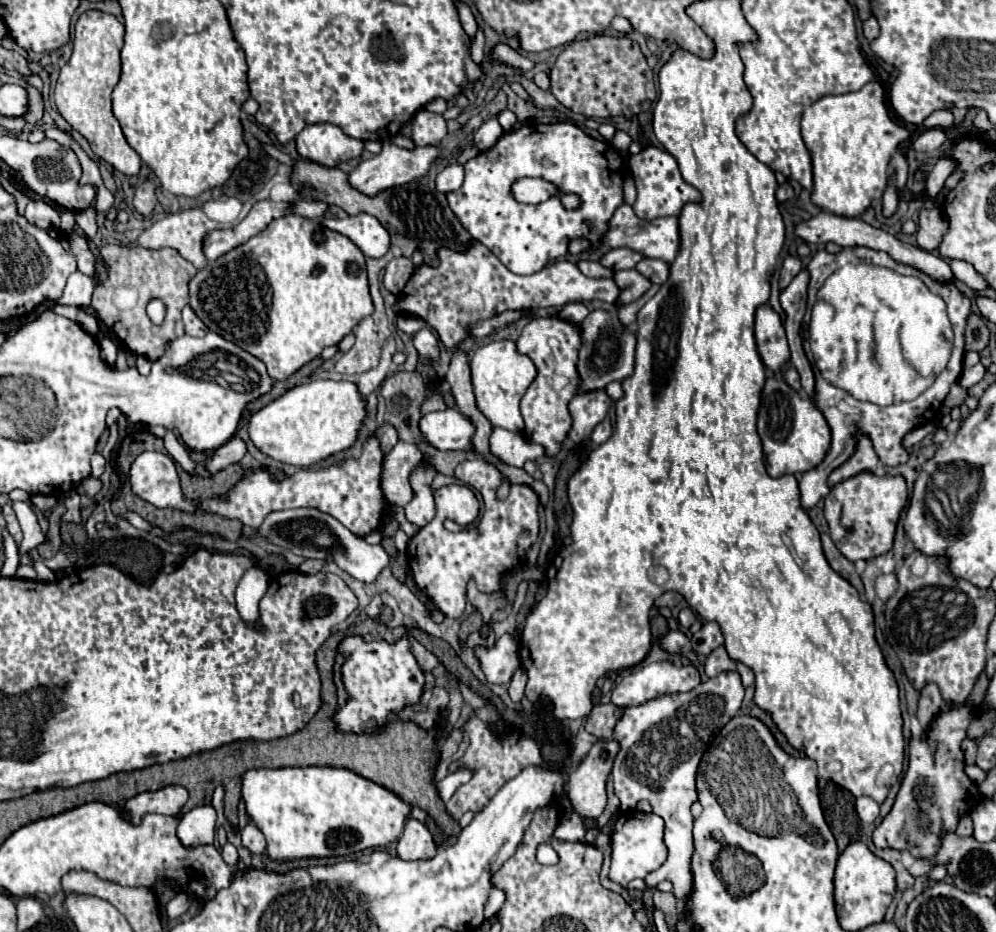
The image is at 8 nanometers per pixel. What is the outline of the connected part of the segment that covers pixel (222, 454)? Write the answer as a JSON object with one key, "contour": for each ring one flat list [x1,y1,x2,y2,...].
{"contour":[[233,437,229,439,225,445,221,445,219,449,213,451,211,459,205,461,205,469,209,473,219,473,221,469,225,469,227,465,233,465,233,463,239,463,243,459,243,455,247,453,247,443]]}

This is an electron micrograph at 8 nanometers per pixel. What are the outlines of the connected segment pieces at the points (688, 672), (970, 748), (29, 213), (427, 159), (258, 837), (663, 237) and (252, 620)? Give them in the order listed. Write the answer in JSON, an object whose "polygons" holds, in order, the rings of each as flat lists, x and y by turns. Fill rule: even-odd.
{"polygons":[[[657,661,657,663,649,663,649,665,635,666,630,670,629,675,625,675,613,689,611,695,611,703,617,707,631,707,631,705,639,705,645,703,653,697,665,695,665,693,677,693,677,691,691,691,701,683,699,671,693,665,681,665,677,667,671,661]],[[965,739,965,741,963,741,963,745,961,745,961,751,963,751,965,763,967,763,967,765,975,765,975,751,977,751,977,747,975,747,975,741,971,741,971,739]],[[29,201,25,209,25,219,41,229,59,229,59,213,45,201]],[[383,139,381,141,381,153,373,155,371,159,363,159,351,173,347,173,347,181,353,189,357,189,359,193,367,195,367,197,373,197,373,195,379,195,381,191,389,189,389,187,397,187,397,185,405,185,409,181,415,181,423,175,427,175,429,167,433,165,435,157,437,157,437,147,417,147,413,151,409,149,401,149,397,145,391,143,391,139]],[[249,823,245,829,241,829,241,839,243,839,243,847,255,855,261,855,265,851,265,837,255,825]],[[623,203,615,215,609,221,609,231,603,239,603,243,611,247,629,247,635,249,647,257,661,259,667,263,673,263,677,257,677,243,679,243,679,231,677,231,677,217,659,217,653,221,639,221,639,217,633,213,631,205]],[[249,567,237,585,237,611,245,625,259,629,261,623,257,619,259,599,265,595,269,587,267,575,259,567]]]}

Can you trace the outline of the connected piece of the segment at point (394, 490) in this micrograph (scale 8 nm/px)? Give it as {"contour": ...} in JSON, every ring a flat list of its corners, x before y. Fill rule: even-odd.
{"contour":[[399,441,385,457,381,487,391,505,403,507,413,497,409,475,421,463,421,459,423,459,423,453,415,445,405,441]]}

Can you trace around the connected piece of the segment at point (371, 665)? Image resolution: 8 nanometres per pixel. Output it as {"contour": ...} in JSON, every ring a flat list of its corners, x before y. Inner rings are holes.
{"contour":[[345,637,339,643,339,653,347,655,343,665,343,683,351,697,333,717,341,731,379,731,387,723,389,713,401,711,405,705,419,703,425,677,409,649,407,637,399,643,387,643,383,639,365,643,361,637]]}

